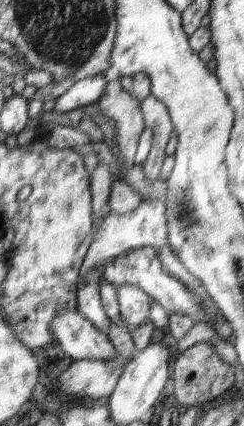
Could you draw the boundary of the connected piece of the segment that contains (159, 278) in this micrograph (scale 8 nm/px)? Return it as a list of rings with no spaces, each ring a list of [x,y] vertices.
[[[153,246],[131,248],[127,253],[108,258],[104,262],[103,280],[115,284],[119,287],[123,284],[133,284],[139,286],[145,293],[148,293],[159,305],[167,309],[168,315],[171,313],[183,313],[183,315],[195,315],[199,321],[205,315],[201,304],[193,298],[191,290],[173,274],[165,272],[163,264],[159,260],[159,252]]]

